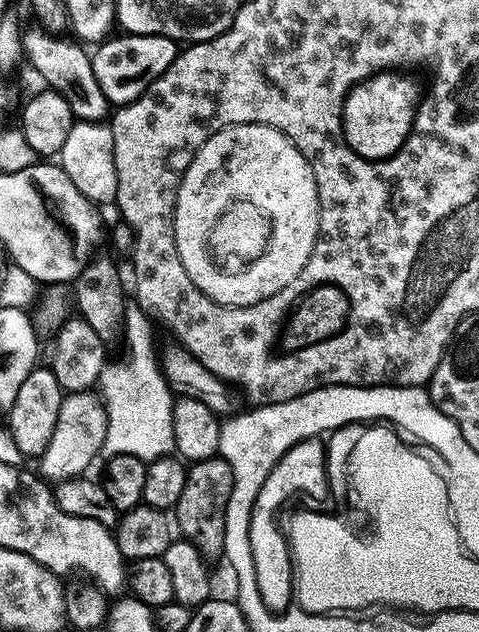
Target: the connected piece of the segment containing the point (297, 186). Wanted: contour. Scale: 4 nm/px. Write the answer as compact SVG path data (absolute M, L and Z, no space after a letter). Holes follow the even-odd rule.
M231 124L229 127L215 132L199 147L193 162L186 168L181 178L181 186L177 190L177 202L175 203L175 245L177 254L185 266L185 274L201 292L211 294L215 300L227 302L227 304L255 304L255 300L273 296L273 292L281 290L293 280L293 274L299 271L309 262L309 258L315 249L315 243L319 237L319 195L317 194L317 182L313 178L312 167L287 136L268 124ZM201 176L283 176L277 180L273 190L273 208L267 216L269 232L265 238L265 244L259 252L253 256L239 256L229 252L217 252L215 250L215 228L219 214L225 214L225 192L223 198L211 198L211 186L205 186L201 182Z

